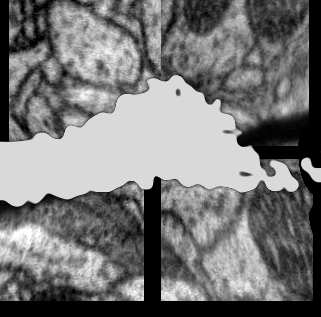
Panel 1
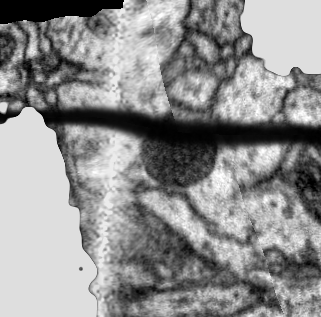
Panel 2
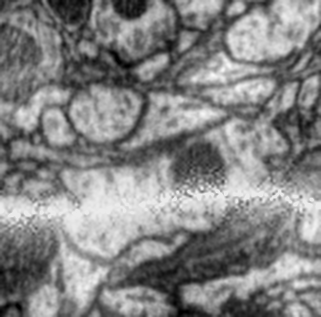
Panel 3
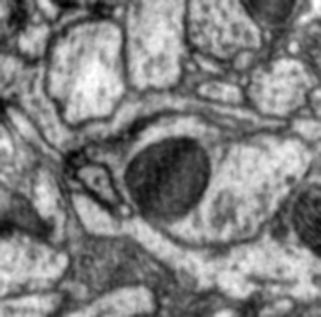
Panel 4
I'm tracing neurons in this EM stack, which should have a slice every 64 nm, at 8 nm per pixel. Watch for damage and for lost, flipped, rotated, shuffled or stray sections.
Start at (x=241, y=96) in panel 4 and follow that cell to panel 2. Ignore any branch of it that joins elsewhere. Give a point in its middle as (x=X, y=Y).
(x=197, y=90)

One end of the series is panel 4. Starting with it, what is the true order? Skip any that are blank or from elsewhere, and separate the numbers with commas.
4, 2, 1, 3

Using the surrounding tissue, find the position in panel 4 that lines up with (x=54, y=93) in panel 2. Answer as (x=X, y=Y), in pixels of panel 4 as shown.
(x=49, y=38)

